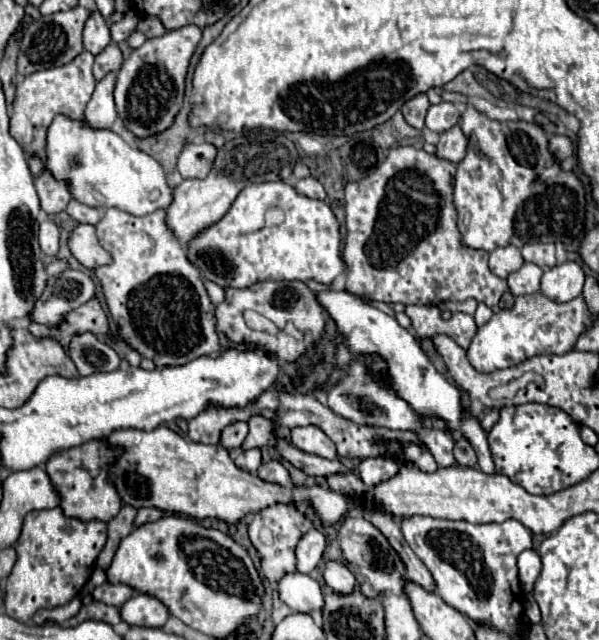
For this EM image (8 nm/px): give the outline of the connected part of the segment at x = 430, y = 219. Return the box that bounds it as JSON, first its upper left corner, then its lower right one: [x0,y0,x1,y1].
[343,146,507,306]

